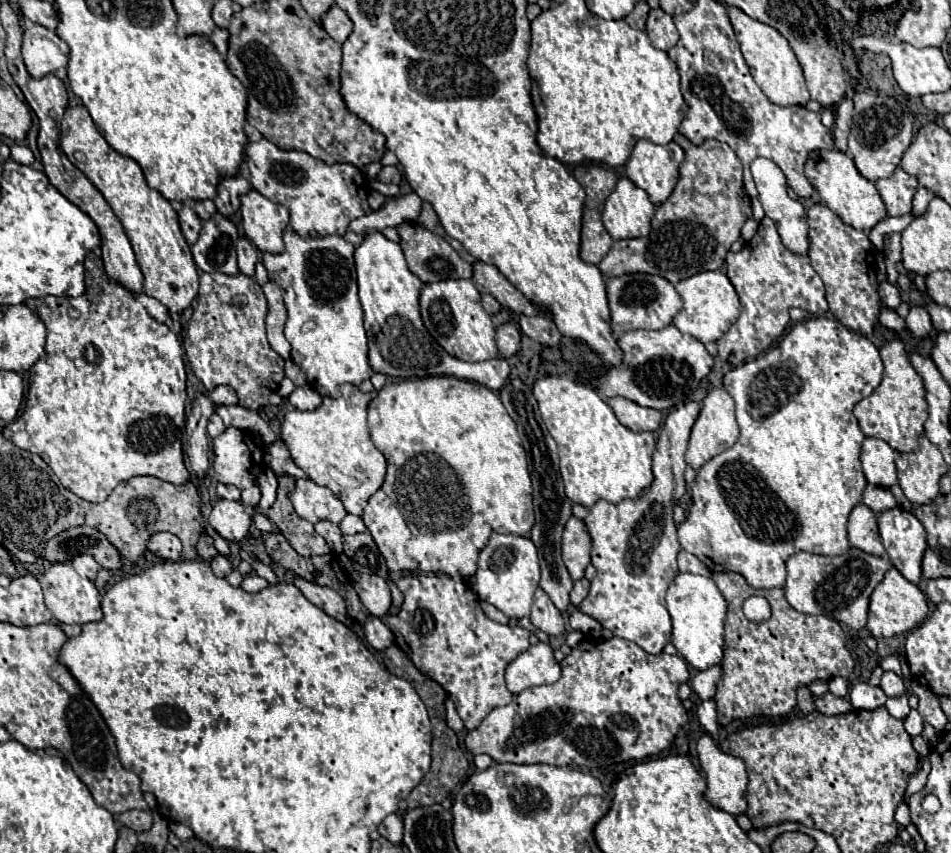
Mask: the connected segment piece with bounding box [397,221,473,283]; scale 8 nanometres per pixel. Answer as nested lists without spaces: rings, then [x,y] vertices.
[[[401,223],[397,227],[399,231],[399,245],[405,253],[405,259],[409,263],[409,269],[423,281],[423,283],[433,283],[433,281],[441,281],[441,279],[471,279],[473,277],[473,265],[463,261],[457,251],[439,235],[431,233],[429,229],[425,229],[419,223]]]

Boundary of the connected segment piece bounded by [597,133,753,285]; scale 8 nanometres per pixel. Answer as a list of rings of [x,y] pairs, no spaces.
[[[677,133],[673,141],[683,147],[685,159],[679,167],[679,181],[677,181],[671,197],[665,201],[667,205],[659,205],[657,213],[653,217],[653,225],[657,225],[657,231],[653,229],[653,233],[647,237],[613,241],[611,251],[597,265],[599,271],[609,279],[625,275],[625,273],[651,273],[651,275],[661,275],[675,285],[681,279],[689,277],[689,239],[691,239],[691,275],[701,273],[701,271],[709,271],[709,269],[717,271],[723,267],[729,247],[741,237],[743,223],[753,215],[751,199],[743,189],[741,161],[727,143],[721,143],[717,139],[707,139],[701,145],[693,145],[681,133]]]

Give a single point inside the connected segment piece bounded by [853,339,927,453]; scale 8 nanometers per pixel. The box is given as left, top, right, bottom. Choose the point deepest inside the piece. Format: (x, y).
(895, 412)

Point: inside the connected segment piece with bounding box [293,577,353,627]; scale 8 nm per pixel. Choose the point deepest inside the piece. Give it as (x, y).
(330, 601)

